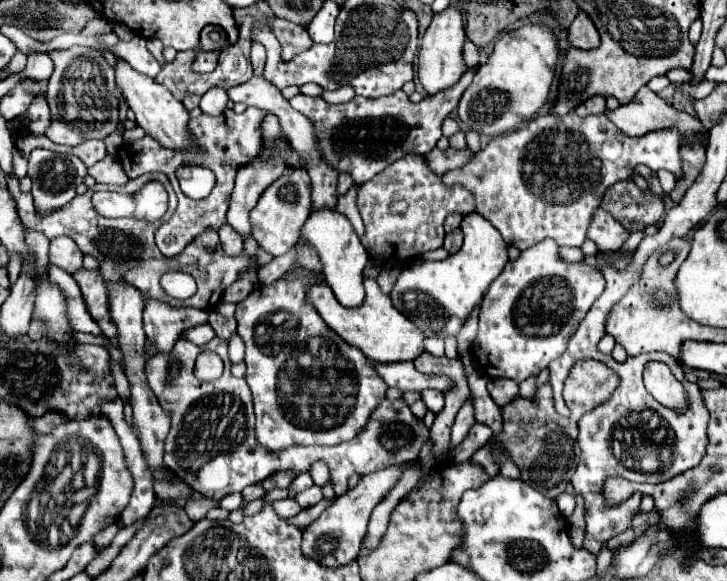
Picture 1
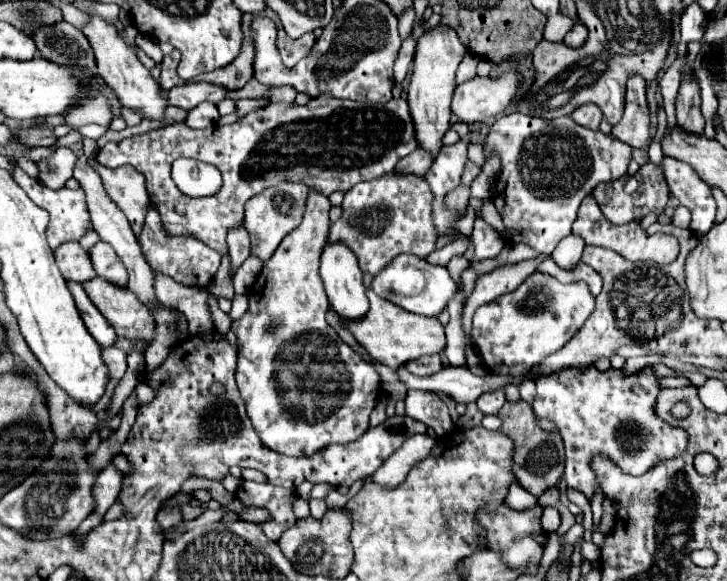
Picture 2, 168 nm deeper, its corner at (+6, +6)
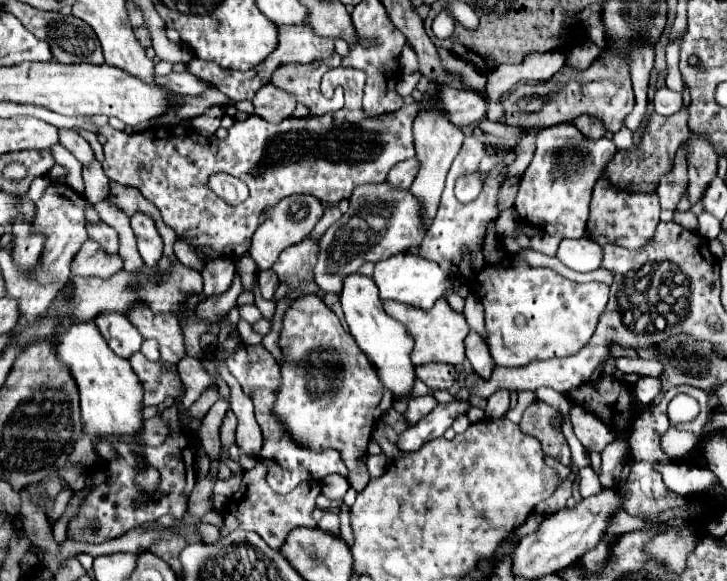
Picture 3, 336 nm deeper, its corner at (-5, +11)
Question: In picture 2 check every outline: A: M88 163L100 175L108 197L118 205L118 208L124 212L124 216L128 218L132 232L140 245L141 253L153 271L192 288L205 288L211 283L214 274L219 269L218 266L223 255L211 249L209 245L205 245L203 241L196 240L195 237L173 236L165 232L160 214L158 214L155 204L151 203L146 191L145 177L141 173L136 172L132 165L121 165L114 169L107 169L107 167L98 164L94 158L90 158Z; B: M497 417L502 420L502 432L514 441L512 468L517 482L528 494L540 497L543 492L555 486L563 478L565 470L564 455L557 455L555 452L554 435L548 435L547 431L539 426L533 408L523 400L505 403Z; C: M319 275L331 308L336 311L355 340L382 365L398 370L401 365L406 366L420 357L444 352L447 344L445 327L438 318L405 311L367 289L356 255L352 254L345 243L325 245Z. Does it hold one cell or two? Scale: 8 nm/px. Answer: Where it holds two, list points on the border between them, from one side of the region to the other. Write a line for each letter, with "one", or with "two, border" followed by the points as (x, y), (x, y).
A: two, border (150, 202), (145, 212), (143, 227), (138, 238)
B: one
C: two, border (368, 289), (366, 295), (369, 309), (365, 315), (357, 320), (342, 321)

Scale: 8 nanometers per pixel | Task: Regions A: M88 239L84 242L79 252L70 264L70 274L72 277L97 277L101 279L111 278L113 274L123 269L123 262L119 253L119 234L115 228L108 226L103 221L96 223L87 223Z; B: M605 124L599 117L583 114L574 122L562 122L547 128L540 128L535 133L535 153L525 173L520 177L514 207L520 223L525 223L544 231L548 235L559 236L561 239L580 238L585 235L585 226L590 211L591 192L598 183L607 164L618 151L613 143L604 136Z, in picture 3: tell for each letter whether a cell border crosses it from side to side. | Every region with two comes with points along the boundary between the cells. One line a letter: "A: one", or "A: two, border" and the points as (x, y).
A: two, border (88, 239), (94, 239), (105, 251), (117, 255)
B: two, border (574, 122), (577, 128), (588, 136), (593, 138), (603, 136)

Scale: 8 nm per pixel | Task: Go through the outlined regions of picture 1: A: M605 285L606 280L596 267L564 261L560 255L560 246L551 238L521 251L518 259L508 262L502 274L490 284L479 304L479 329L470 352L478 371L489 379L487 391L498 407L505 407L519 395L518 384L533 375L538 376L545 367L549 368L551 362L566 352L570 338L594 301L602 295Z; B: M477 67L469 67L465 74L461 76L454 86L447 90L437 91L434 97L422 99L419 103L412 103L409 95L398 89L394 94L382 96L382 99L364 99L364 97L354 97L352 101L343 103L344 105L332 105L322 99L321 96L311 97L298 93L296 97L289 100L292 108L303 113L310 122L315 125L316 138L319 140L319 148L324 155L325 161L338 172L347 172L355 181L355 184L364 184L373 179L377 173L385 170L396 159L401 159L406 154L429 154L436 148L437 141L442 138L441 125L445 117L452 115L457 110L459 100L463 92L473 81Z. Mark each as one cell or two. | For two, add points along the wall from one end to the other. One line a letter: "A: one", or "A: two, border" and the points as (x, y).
A: two, border (489, 379), (504, 377), (512, 379), (517, 384)
B: one

